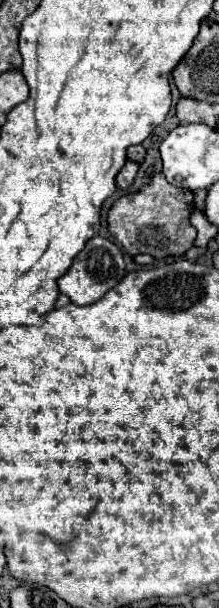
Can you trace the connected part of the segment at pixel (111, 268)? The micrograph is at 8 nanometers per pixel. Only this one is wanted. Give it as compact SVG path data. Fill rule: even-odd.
M95 235L93 239L89 239L85 243L83 251L73 259L73 265L69 267L69 271L57 283L59 283L59 291L63 295L67 295L71 299L71 303L91 305L91 303L99 301L123 277L125 277L125 261L123 261L121 249L115 243L111 243L109 239Z

